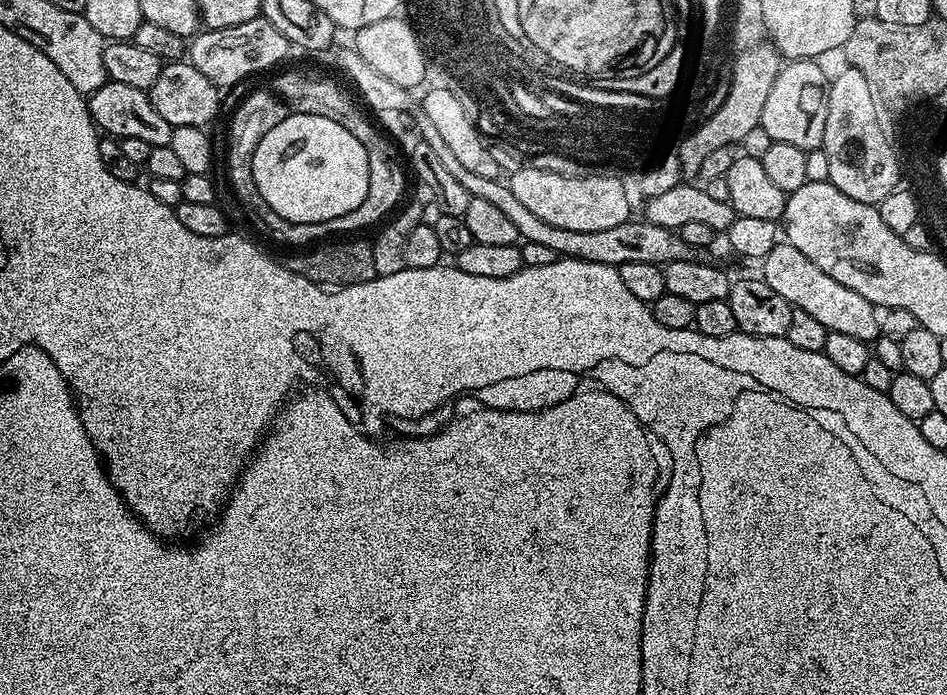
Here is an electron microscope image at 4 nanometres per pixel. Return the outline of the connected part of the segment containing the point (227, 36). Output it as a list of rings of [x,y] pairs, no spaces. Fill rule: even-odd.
[[[257,18],[250,22],[242,22],[238,26],[197,32],[187,45],[186,60],[201,74],[206,74],[206,78],[210,78],[210,82],[214,82],[217,88],[227,90],[231,84],[240,84],[255,72],[264,72],[267,68],[282,63],[287,58],[288,51],[288,39],[280,31],[274,30],[274,26],[270,26],[268,20]]]

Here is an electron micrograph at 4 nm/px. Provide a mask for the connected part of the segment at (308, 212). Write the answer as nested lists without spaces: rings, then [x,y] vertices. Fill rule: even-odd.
[[[301,112],[288,114],[284,121],[263,133],[253,150],[253,176],[258,194],[270,209],[294,223],[318,223],[342,218],[350,210],[358,210],[358,206],[362,206],[370,186],[368,155],[362,142],[358,142],[346,126],[338,126],[338,122],[330,122],[330,118]]]

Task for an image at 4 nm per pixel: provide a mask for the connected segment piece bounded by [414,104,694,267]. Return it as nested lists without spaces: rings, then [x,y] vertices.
[[[422,104],[416,105],[414,110],[414,124],[420,134],[419,141],[429,146],[430,150],[441,160],[441,165],[465,189],[472,197],[483,198],[486,202],[493,203],[517,226],[520,237],[523,241],[532,241],[547,246],[550,250],[562,258],[580,259],[590,262],[598,262],[600,265],[610,265],[620,267],[626,262],[650,262],[661,266],[669,264],[671,261],[689,260],[694,250],[686,242],[682,242],[677,231],[671,228],[656,226],[645,220],[629,220],[626,223],[620,223],[618,226],[607,227],[606,230],[598,231],[576,231],[568,227],[554,227],[553,224],[542,221],[536,214],[527,210],[518,198],[514,197],[512,189],[507,183],[500,180],[479,177],[478,174],[466,170],[466,166],[459,163],[455,153],[451,152],[450,146],[446,145],[439,129],[435,128],[431,119],[427,117],[426,110]]]

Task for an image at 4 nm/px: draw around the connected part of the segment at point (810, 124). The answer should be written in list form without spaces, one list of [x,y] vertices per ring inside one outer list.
[[[815,59],[788,60],[774,78],[766,106],[762,106],[760,127],[778,142],[790,142],[804,152],[821,147],[826,134],[826,110],[828,109],[829,73],[819,68]]]

